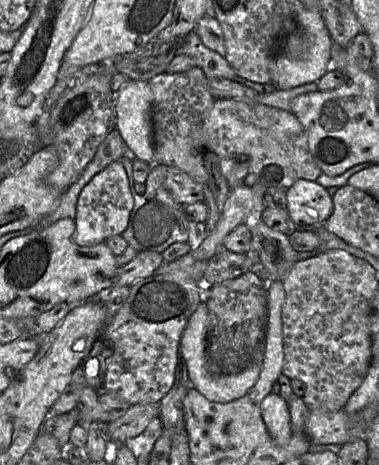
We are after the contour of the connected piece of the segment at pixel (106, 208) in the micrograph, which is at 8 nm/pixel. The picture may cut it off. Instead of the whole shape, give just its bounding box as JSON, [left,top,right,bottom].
[75,160,134,246]

